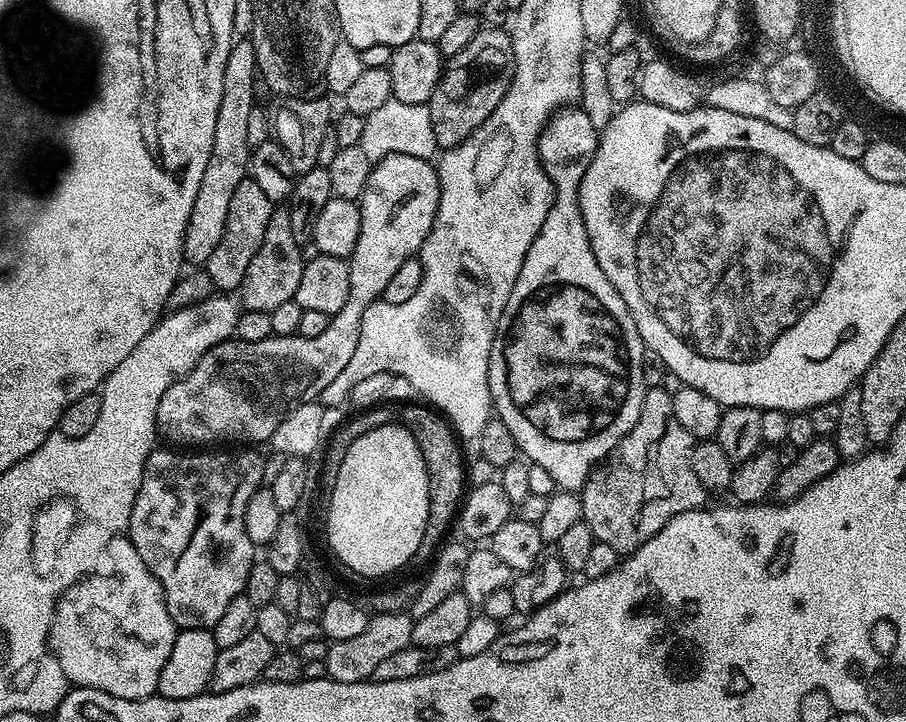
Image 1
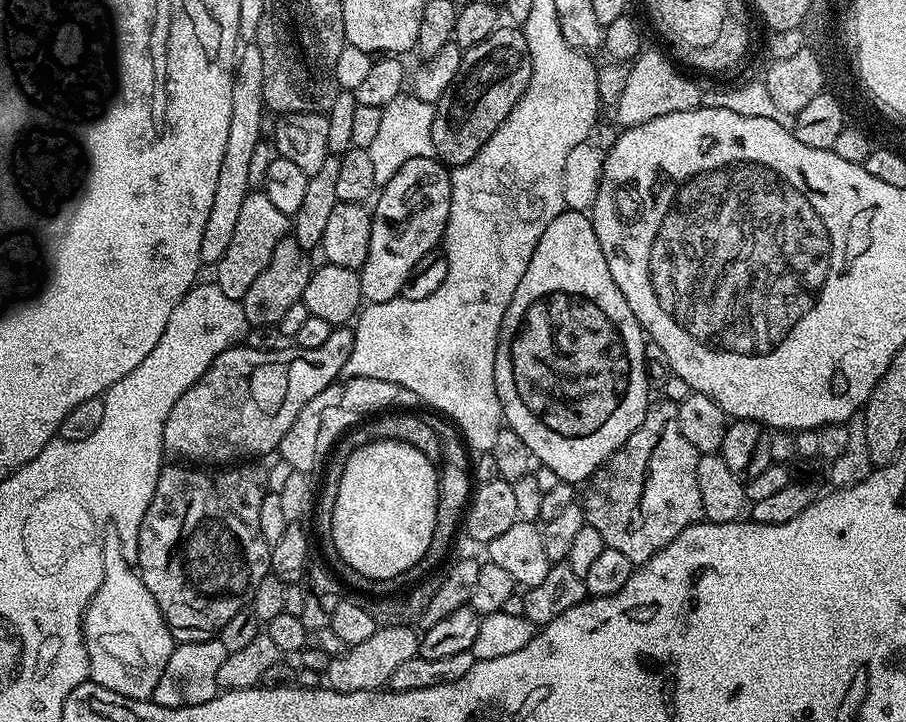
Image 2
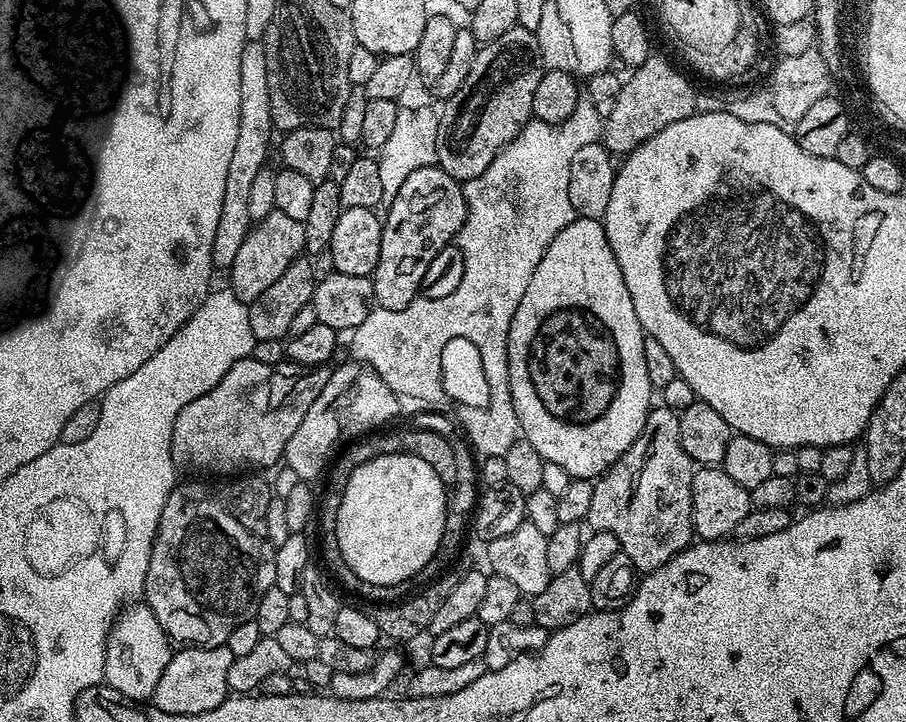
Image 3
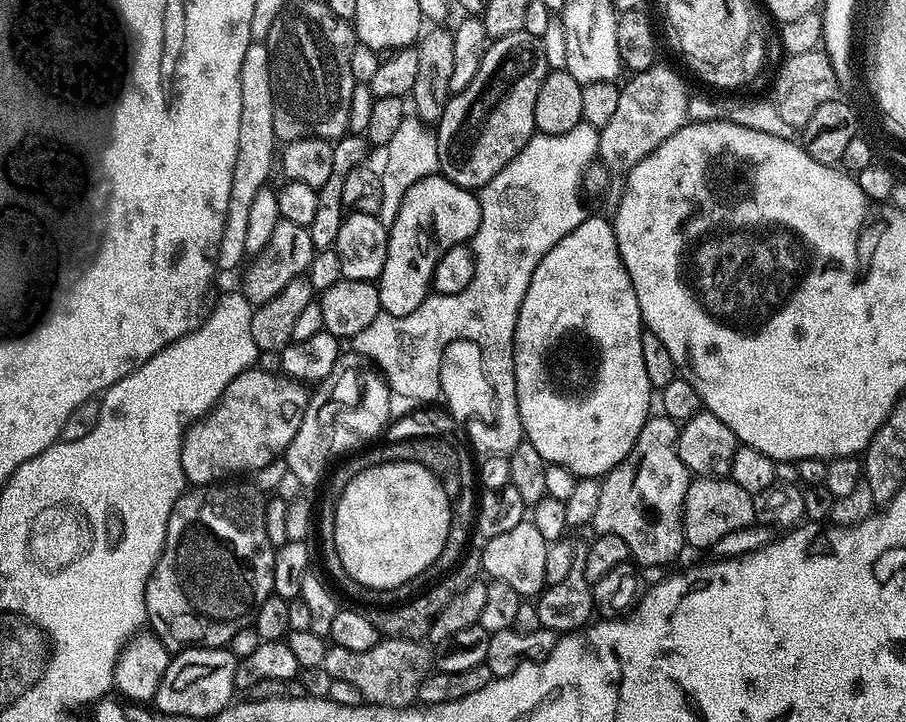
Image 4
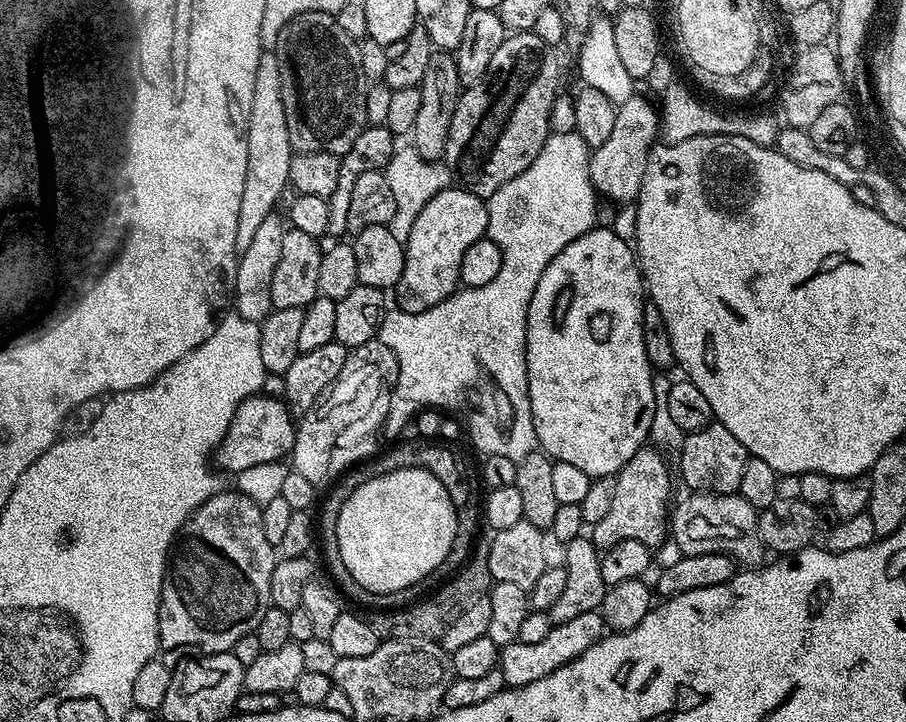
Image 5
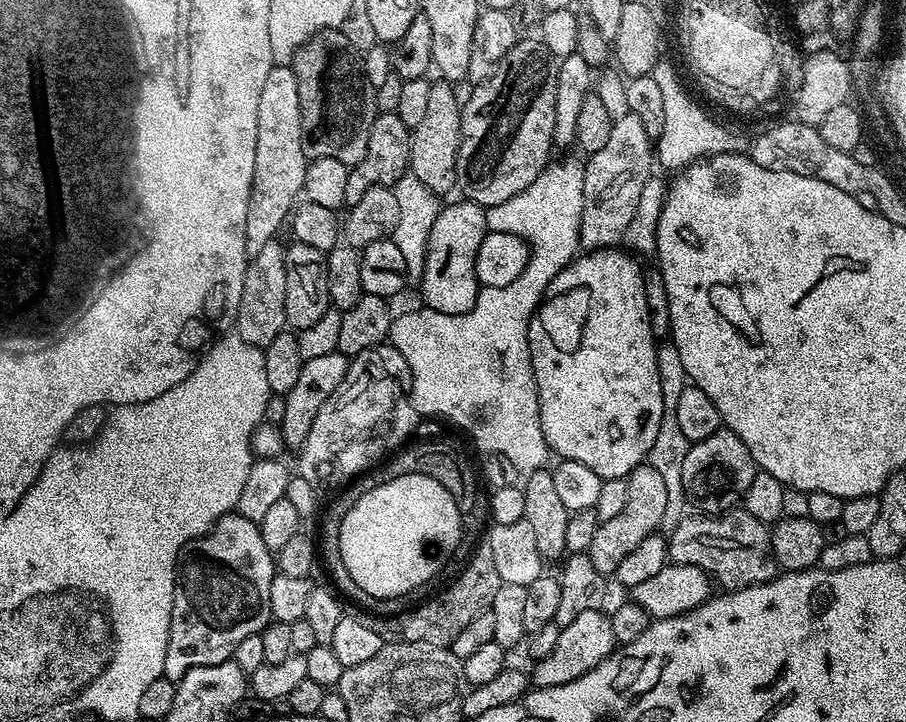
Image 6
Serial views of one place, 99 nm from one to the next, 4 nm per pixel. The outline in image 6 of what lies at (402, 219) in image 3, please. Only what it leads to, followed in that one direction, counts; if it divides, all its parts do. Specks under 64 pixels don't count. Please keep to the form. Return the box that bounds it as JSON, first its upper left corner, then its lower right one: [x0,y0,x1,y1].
[418,198,488,314]

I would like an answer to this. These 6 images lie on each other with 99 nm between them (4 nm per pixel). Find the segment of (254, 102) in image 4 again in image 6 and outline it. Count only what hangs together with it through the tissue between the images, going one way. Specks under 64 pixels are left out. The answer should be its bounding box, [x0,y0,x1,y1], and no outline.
[246,64,309,257]

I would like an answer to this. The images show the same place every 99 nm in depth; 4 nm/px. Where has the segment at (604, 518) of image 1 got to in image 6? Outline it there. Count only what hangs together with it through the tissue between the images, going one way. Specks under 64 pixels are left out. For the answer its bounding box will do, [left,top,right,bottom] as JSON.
[587,462,666,578]

